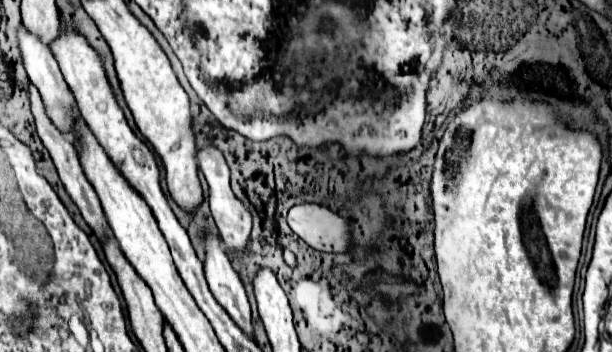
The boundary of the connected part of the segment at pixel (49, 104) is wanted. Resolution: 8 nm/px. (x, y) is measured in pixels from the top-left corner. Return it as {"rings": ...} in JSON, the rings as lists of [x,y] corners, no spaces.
{"rings":[[[24,24],[18,28],[18,44],[20,44],[20,54],[22,54],[22,64],[24,64],[26,72],[28,72],[30,82],[34,82],[34,86],[40,90],[42,100],[46,102],[46,110],[48,110],[50,120],[76,146],[76,140],[70,134],[70,124],[72,124],[70,122],[70,116],[72,116],[72,110],[74,110],[74,98],[72,98],[72,94],[68,90],[68,84],[64,82],[64,78],[60,74],[60,68],[58,68],[56,58],[52,56],[50,48],[46,48],[46,44],[36,34],[32,34]]]}

